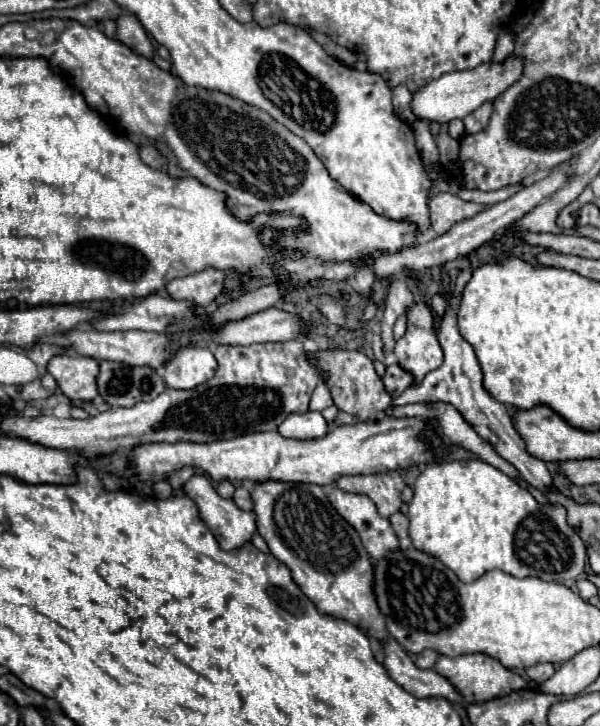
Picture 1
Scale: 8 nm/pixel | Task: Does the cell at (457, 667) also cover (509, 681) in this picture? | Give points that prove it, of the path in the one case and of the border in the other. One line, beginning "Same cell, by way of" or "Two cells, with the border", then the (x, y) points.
Same cell, by way of (483, 674)

